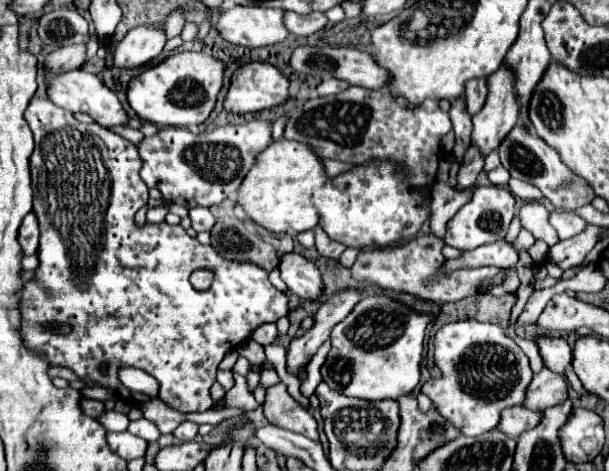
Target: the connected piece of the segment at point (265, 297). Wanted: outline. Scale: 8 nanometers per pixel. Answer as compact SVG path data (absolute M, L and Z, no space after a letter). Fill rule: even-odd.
M32 98L24 118L30 126L30 130L34 132L34 142L36 148L30 156L30 174L32 174L32 188L34 188L34 214L40 222L40 246L38 246L38 258L40 258L40 270L36 272L38 282L30 282L28 284L28 298L32 298L32 306L24 306L24 338L28 338L28 342L32 342L32 346L36 346L38 354L44 354L44 358L48 358L48 362L52 362L52 366L66 366L72 368L76 372L76 376L80 380L92 380L96 384L104 384L106 388L112 388L114 392L118 392L122 398L128 400L136 400L140 398L136 392L130 392L128 388L124 388L124 384L118 380L118 370L132 366L132 368L140 368L148 374L154 374L154 378L158 380L160 388L158 388L158 398L168 404L170 408L178 410L178 412L204 412L212 406L212 398L210 398L210 386L216 382L216 372L218 372L218 364L222 362L224 354L232 348L236 348L240 342L248 340L252 336L252 332L266 324L266 322L276 322L278 318L288 314L286 308L286 298L280 290L276 290L272 286L272 282L268 280L268 272L262 270L256 264L248 264L248 262L232 262L232 260L224 260L220 258L220 254L216 254L216 250L212 246L204 246L200 244L196 238L188 236L186 230L182 226L170 226L166 222L162 224L146 224L144 228L138 228L134 222L134 214L146 206L148 202L148 186L144 184L144 180L140 178L140 156L138 156L138 148L128 142L126 138L114 134L112 130L100 128L98 124L82 124L74 118L72 112L54 106L48 98ZM200 268L210 268L214 270L214 282L210 286L210 290L206 292L196 292L190 284L190 274L194 270ZM54 324L68 324L72 326L72 330L68 334L60 334L54 330L48 330ZM106 364L106 374L100 372L100 366Z

